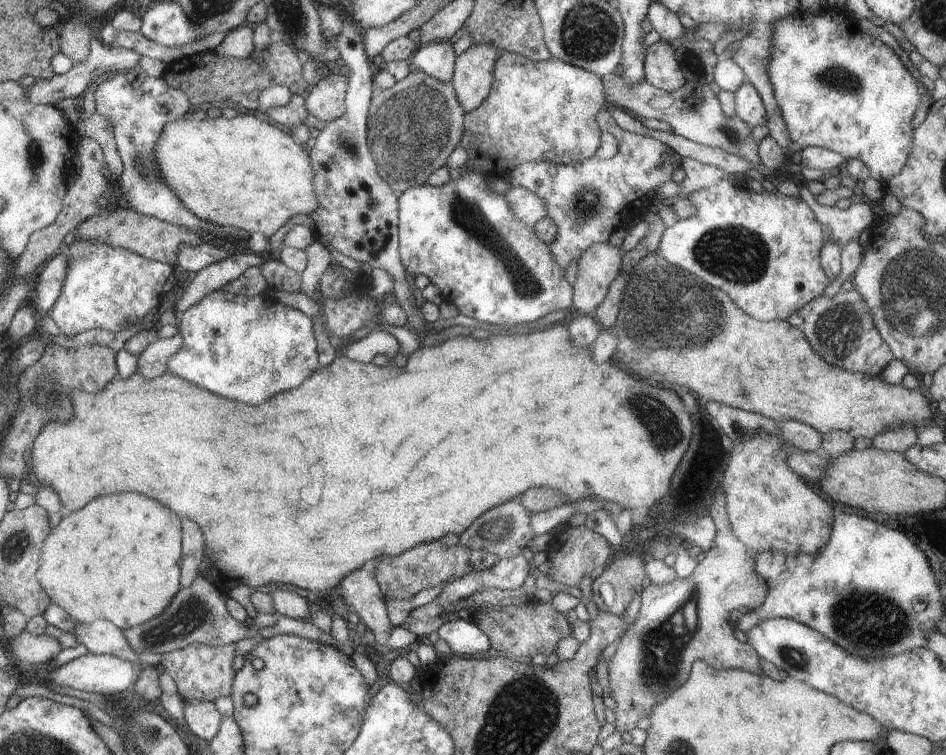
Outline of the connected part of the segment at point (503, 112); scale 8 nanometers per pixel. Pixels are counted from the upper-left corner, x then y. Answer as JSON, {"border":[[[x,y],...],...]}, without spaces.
{"border":[[[502,51],[495,62],[494,76],[486,102],[465,116],[467,135],[462,146],[468,153],[465,165],[469,171],[502,177],[526,161],[570,165],[595,156],[602,142],[596,114],[604,106],[605,87],[596,73],[557,58],[538,62],[512,51]]]}

